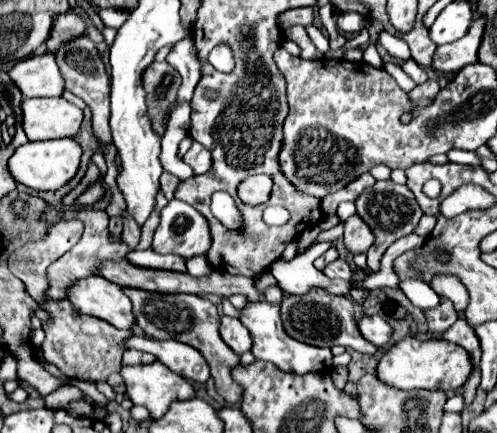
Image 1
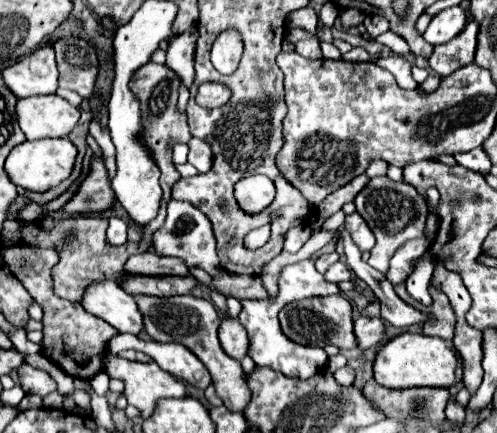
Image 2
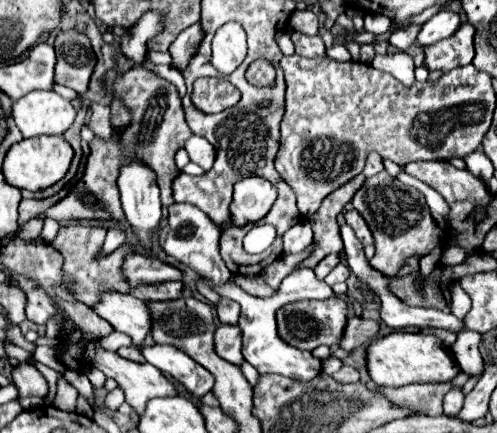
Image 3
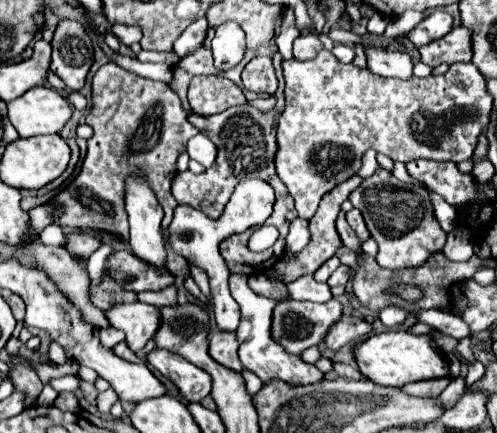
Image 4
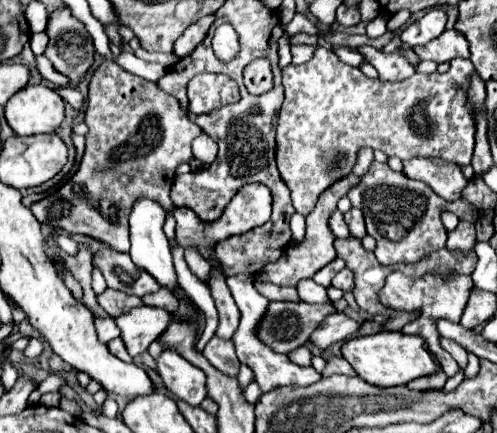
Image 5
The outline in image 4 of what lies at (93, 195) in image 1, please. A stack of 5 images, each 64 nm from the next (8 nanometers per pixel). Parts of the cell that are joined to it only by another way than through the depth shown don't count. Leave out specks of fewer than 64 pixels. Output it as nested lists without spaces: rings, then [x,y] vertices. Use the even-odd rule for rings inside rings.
[[[110,62],[102,66],[92,80],[92,104],[86,124],[94,128],[94,136],[88,140],[82,172],[52,202],[30,210],[32,232],[40,234],[48,224],[56,222],[62,228],[106,230],[126,240],[128,216],[124,212],[124,178],[130,172],[148,176],[148,182],[164,208],[161,226],[165,231],[176,208],[176,200],[170,192],[172,178],[176,176],[176,160],[186,150],[186,142],[198,134],[188,122],[188,114],[182,108],[178,94],[166,82],[142,78]]]

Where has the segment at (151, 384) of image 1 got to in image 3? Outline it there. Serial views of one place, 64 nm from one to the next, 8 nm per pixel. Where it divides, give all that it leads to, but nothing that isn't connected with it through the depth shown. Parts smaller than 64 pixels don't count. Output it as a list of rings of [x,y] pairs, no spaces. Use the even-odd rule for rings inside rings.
[[[92,342],[92,344],[86,344],[84,346],[84,354],[86,358],[92,362],[94,368],[102,370],[106,374],[106,378],[114,378],[118,382],[118,386],[122,388],[124,396],[126,396],[126,402],[136,410],[138,416],[144,414],[144,408],[148,404],[148,400],[156,398],[156,396],[176,396],[176,386],[152,364],[138,364],[138,362],[130,362],[130,360],[124,360],[122,356],[114,354],[114,352],[106,352],[104,348],[100,348],[98,342]]]

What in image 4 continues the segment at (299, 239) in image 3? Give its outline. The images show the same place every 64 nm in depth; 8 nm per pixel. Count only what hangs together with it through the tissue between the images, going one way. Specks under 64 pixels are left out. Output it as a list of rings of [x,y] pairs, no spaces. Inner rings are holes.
[[[296,218],[296,220],[290,224],[290,232],[288,232],[288,236],[286,236],[286,252],[296,254],[296,252],[302,250],[308,242],[310,242],[308,220]]]

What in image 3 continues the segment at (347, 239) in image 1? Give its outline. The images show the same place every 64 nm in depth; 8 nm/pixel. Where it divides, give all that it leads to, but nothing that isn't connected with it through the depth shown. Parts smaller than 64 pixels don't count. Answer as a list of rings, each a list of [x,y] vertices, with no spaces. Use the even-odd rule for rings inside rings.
[[[352,210],[352,212],[344,212],[344,220],[346,220],[346,224],[354,230],[356,238],[360,238],[360,242],[362,242],[364,246],[368,246],[368,244],[372,244],[372,242],[374,242],[372,232],[368,230],[368,226],[366,226],[364,218],[362,218],[356,210]]]

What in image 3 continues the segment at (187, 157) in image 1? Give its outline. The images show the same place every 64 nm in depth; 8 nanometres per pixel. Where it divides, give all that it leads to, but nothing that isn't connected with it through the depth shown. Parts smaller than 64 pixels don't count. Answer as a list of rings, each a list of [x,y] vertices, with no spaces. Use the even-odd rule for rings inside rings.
[[[194,136],[184,144],[184,148],[186,148],[190,160],[194,164],[198,164],[204,172],[212,168],[212,164],[214,164],[214,146],[208,140],[204,140],[200,136]]]

